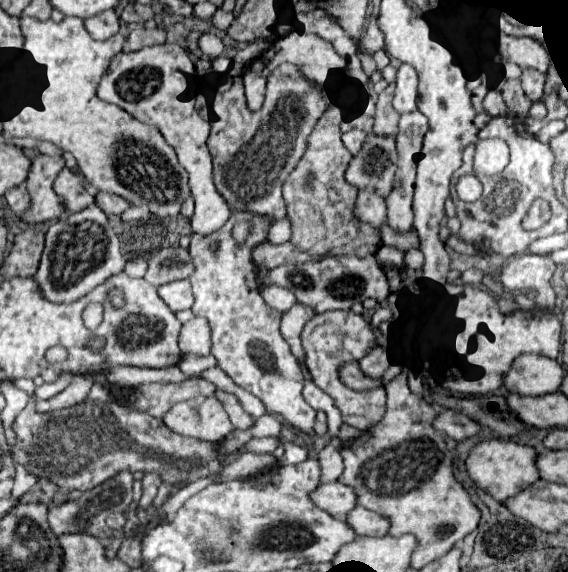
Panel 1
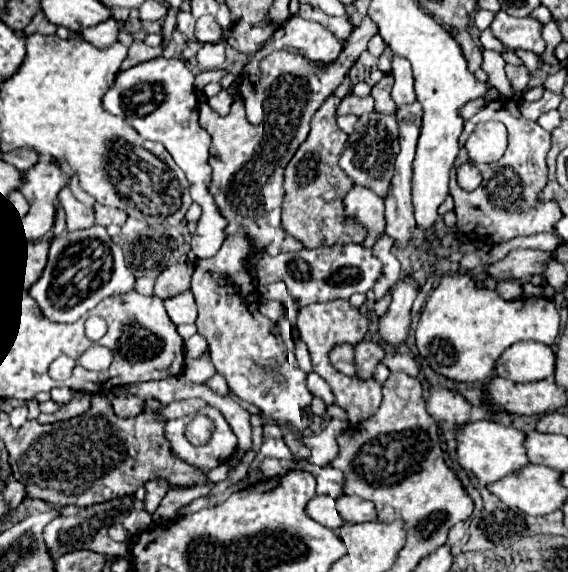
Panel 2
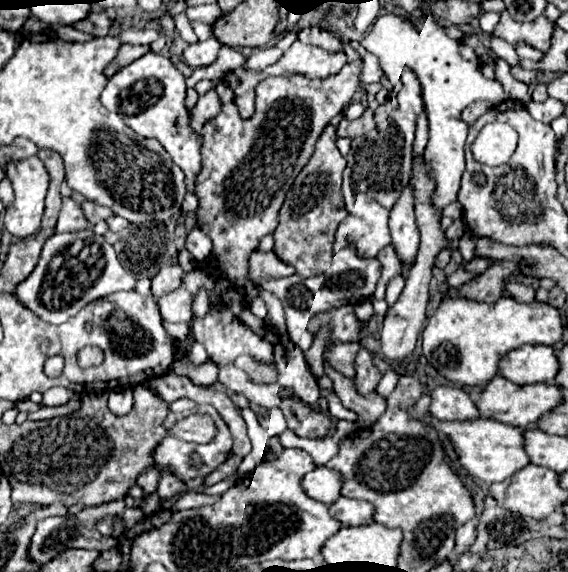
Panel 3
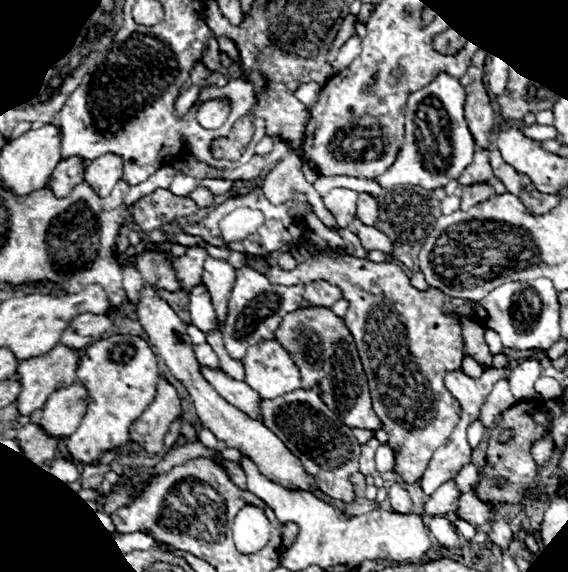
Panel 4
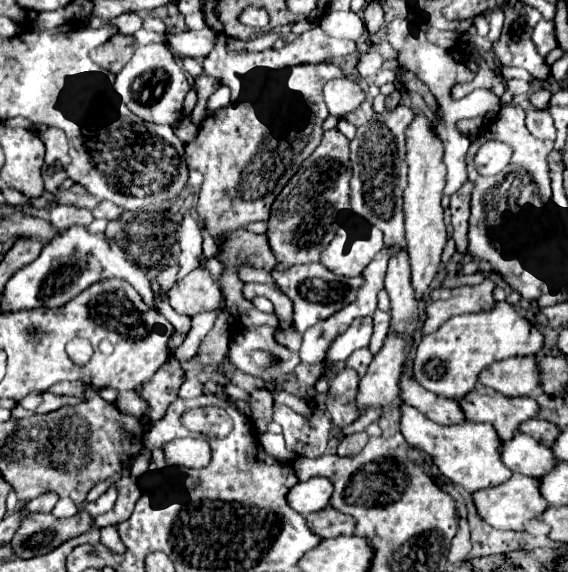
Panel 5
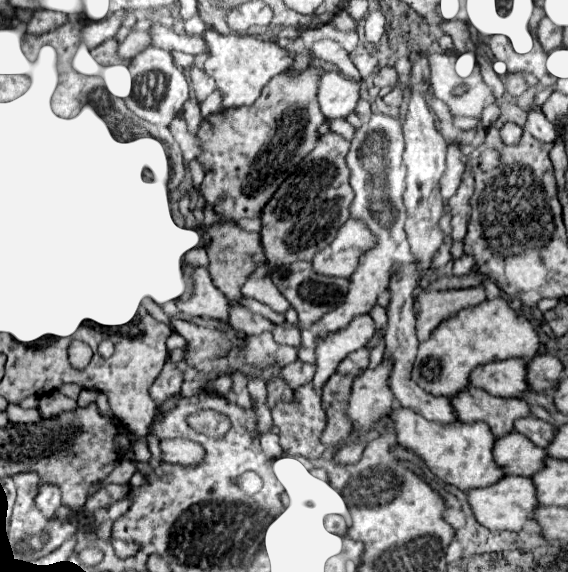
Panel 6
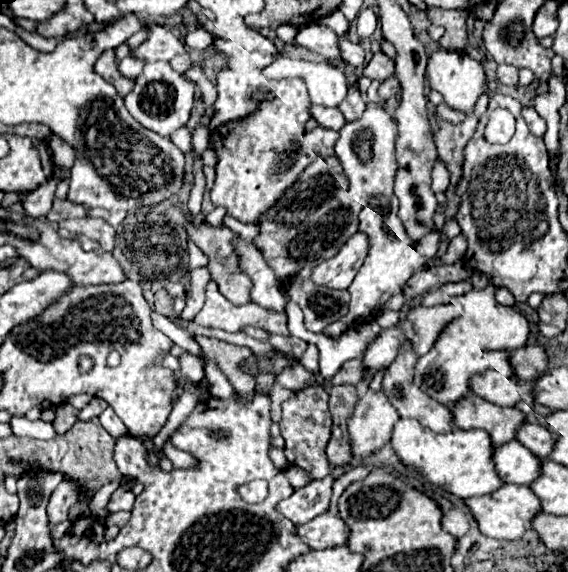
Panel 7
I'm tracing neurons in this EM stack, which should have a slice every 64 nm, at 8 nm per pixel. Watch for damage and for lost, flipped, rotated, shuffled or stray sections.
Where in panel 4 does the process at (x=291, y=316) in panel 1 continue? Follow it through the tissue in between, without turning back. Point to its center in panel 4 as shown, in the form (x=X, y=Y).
(x=406, y=342)

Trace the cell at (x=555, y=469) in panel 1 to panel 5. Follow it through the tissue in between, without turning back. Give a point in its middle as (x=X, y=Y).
(x=524, y=455)

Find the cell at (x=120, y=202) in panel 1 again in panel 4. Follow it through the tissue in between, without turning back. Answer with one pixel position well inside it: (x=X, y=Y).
(x=472, y=194)

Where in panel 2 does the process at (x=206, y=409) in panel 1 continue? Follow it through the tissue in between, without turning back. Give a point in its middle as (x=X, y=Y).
(x=224, y=446)

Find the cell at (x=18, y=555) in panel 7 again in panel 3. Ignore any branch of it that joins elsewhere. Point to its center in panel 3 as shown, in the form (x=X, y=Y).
(x=53, y=536)

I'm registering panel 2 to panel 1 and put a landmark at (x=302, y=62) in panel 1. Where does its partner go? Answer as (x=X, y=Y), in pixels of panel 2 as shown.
(x=299, y=48)

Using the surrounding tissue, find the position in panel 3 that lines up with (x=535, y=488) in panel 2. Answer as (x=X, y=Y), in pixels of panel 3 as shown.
(x=542, y=491)

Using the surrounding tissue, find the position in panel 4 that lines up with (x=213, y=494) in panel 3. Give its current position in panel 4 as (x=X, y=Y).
(x=176, y=108)

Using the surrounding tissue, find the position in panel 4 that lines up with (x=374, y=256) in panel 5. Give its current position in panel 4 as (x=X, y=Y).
(x=249, y=374)

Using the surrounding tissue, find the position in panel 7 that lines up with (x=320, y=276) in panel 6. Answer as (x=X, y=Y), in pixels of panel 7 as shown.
(x=327, y=285)

